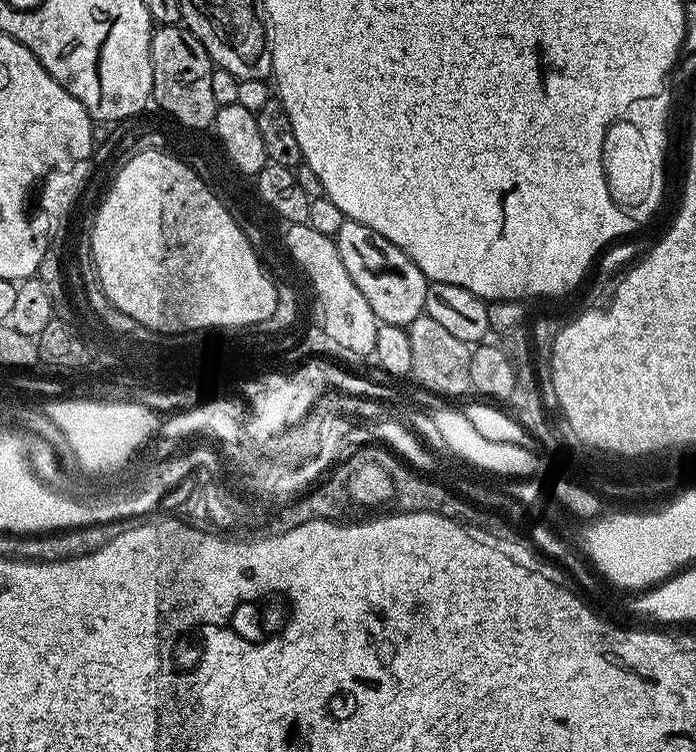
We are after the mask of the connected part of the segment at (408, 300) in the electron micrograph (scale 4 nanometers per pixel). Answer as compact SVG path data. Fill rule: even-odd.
M347 218L334 239L346 274L350 274L354 286L362 290L362 298L370 302L370 310L374 310L379 323L408 328L416 318L425 315L424 303L430 282L411 258L394 246L394 242L382 238L382 234L370 230L370 226Z

